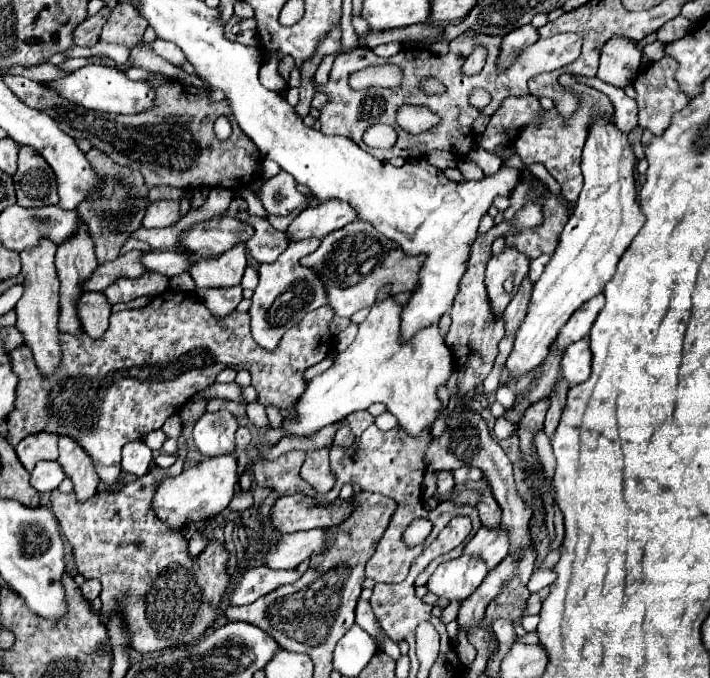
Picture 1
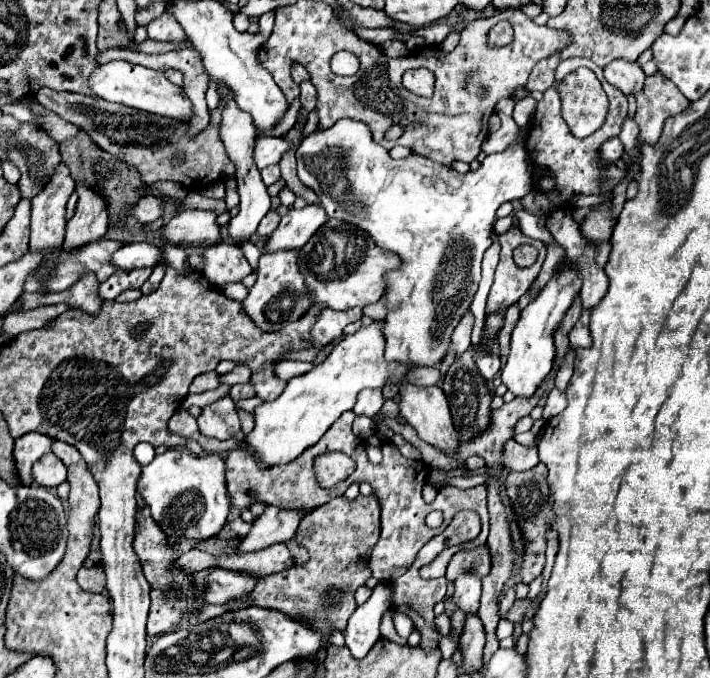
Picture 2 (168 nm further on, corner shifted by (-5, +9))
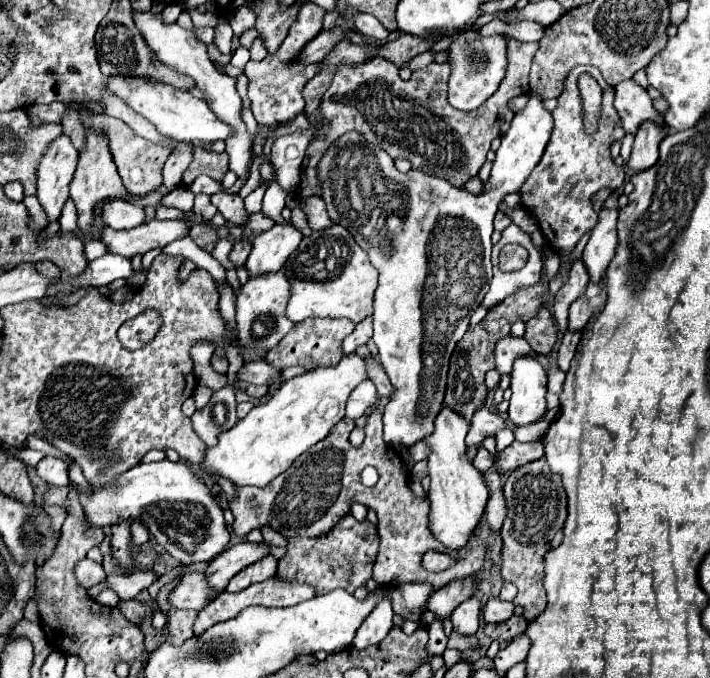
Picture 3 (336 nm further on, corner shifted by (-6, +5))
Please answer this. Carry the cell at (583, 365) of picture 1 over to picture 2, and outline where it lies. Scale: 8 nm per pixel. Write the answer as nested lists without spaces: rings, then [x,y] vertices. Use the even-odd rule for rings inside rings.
[[[582,311],[578,323],[570,329],[568,333],[568,339],[570,339],[570,347],[576,349],[576,347],[588,347],[592,343],[592,337],[590,337],[590,311]]]

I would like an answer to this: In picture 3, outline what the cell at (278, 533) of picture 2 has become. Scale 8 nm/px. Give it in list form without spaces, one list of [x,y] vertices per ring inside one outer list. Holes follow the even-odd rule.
[[[241,541],[239,545],[233,545],[231,549],[225,549],[219,557],[215,557],[205,575],[209,585],[215,591],[223,591],[229,583],[229,579],[233,575],[237,575],[241,569],[245,569],[247,565],[263,559],[269,553],[271,545],[269,543],[249,543],[249,541]]]

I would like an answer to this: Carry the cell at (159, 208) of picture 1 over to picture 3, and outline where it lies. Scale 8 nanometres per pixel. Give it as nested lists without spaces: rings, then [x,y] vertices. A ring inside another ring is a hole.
[[[113,199],[103,205],[103,219],[113,229],[131,229],[145,221],[145,211],[131,201]]]

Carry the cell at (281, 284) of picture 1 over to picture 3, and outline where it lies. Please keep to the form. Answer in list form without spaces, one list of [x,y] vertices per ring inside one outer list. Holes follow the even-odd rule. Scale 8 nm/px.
[[[283,271],[263,273],[261,277],[249,277],[237,295],[237,339],[245,347],[273,349],[291,329],[293,321],[287,319],[285,307],[291,297],[291,283]]]

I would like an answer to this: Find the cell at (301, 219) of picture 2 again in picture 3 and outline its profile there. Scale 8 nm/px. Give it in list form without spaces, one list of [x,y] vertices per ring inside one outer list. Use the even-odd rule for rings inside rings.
[[[289,221],[257,235],[253,241],[253,251],[245,263],[247,271],[251,275],[279,271],[285,265],[287,257],[299,247],[301,239],[303,233],[299,233],[299,229]]]

